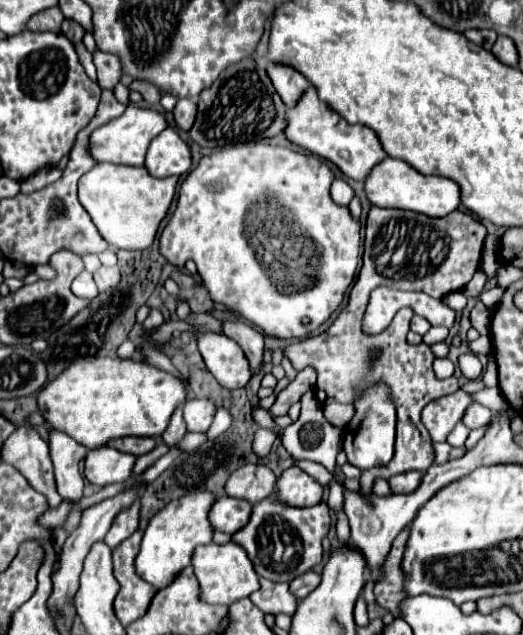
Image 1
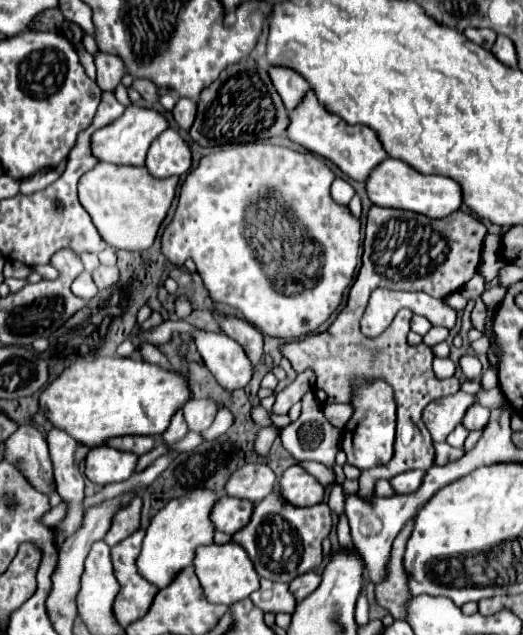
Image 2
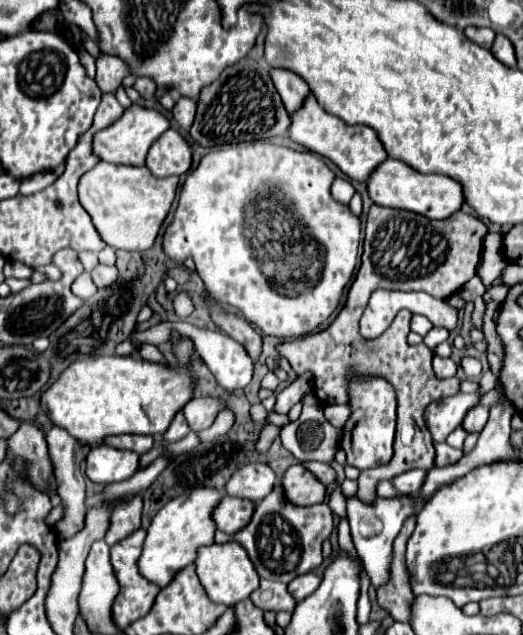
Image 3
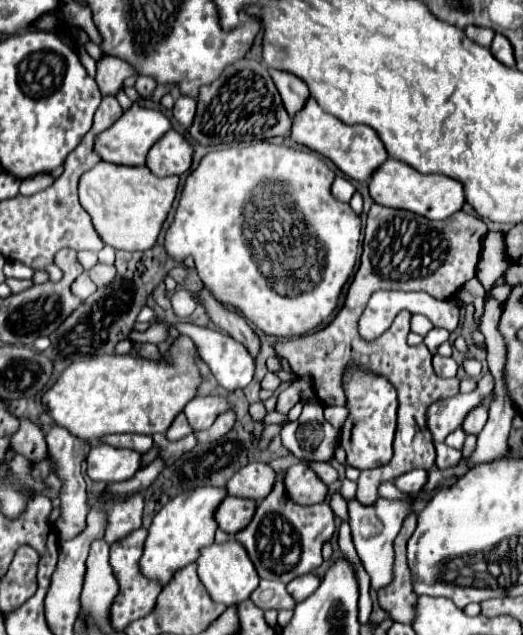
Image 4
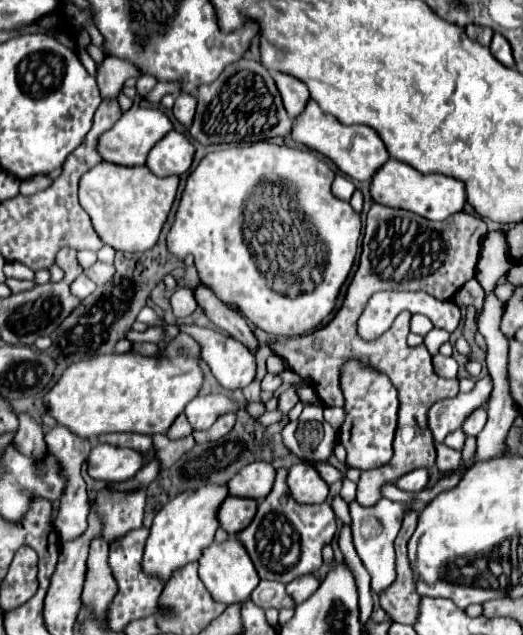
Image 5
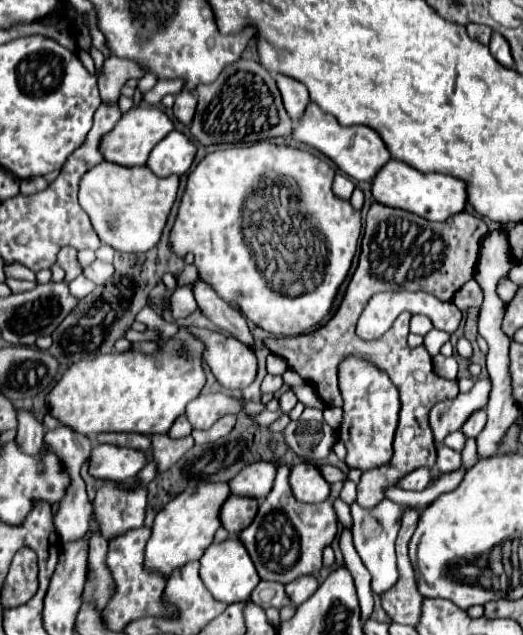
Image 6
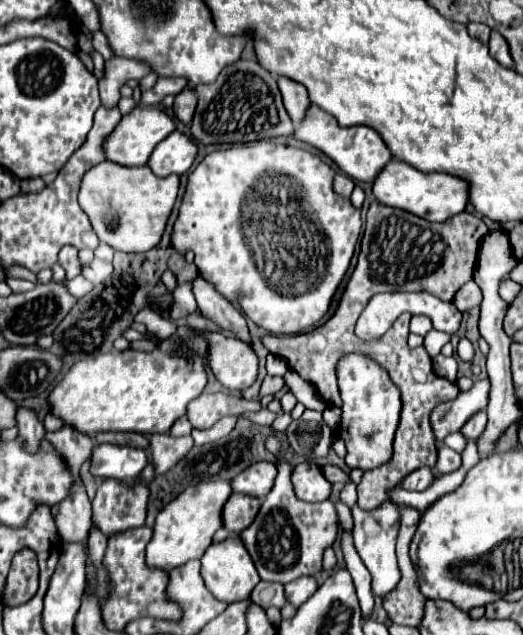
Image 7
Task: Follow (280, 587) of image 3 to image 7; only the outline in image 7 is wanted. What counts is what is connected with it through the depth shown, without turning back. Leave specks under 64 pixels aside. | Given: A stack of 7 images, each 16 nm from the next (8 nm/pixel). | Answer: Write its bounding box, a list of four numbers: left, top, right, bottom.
[252,582,286,608]

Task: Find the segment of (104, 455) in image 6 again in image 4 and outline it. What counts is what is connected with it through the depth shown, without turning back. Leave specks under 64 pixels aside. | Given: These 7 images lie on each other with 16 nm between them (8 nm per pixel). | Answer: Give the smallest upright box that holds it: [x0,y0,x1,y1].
[88,444,142,482]

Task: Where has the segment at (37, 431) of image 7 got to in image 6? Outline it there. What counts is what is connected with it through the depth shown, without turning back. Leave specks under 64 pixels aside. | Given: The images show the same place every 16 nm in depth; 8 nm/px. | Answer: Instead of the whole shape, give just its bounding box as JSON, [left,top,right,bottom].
[18,410,44,452]

